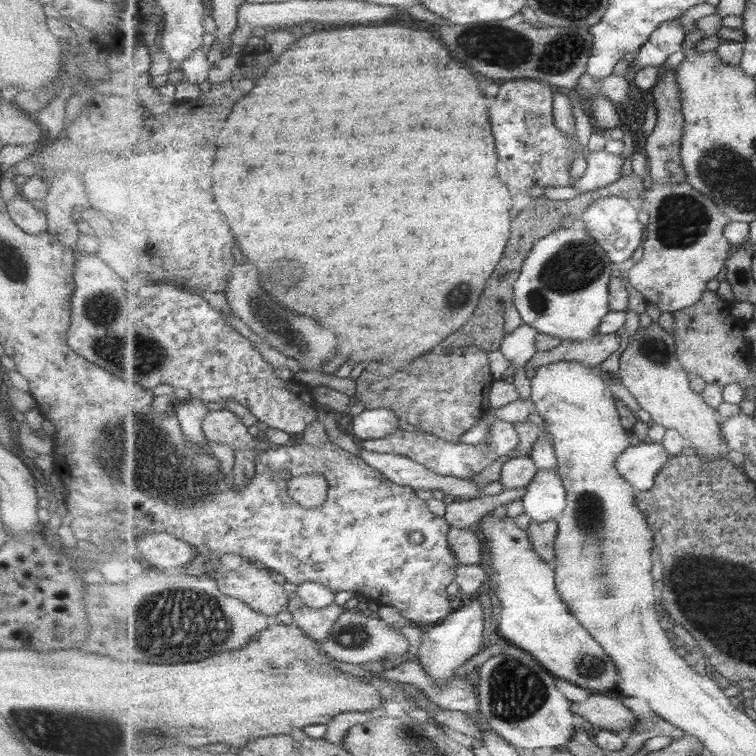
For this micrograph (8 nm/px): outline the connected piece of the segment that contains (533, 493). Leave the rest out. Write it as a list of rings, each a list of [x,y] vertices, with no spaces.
[[[559,470],[539,471],[522,498],[525,513],[535,522],[556,520],[567,506],[567,495]]]

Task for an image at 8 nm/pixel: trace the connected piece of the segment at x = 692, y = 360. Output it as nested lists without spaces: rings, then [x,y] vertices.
[[[716,291],[703,292],[700,301],[693,306],[672,313],[675,317],[675,340],[677,357],[689,372],[690,378],[703,377],[707,384],[721,387],[746,382],[750,378],[750,362],[755,358],[751,345],[743,336],[747,321],[733,314],[732,305],[726,303]]]

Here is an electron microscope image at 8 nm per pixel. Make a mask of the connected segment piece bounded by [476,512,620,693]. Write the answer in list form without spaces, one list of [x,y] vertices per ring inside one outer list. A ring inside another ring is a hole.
[[[491,512],[485,514],[476,529],[483,538],[484,549],[489,547],[489,564],[492,567],[491,594],[501,605],[502,612],[498,620],[498,632],[509,644],[523,649],[538,661],[555,677],[563,678],[569,683],[589,689],[593,693],[603,690],[619,691],[617,679],[620,676],[613,657],[605,651],[599,641],[580,623],[565,601],[561,598],[556,584],[556,562],[545,562],[543,556],[535,552],[527,530],[519,528],[513,517],[493,517]]]

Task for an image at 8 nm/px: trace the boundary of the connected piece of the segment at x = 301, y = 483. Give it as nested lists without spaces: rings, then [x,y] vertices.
[[[323,474],[299,476],[289,482],[289,494],[305,508],[321,508],[328,498],[329,483]]]

